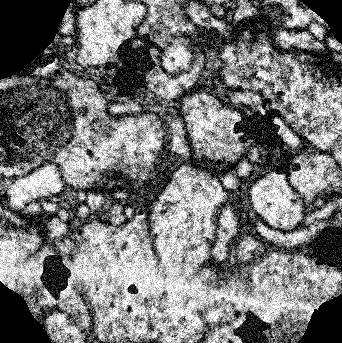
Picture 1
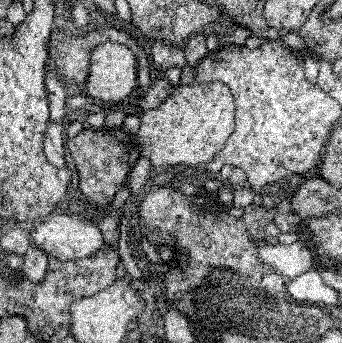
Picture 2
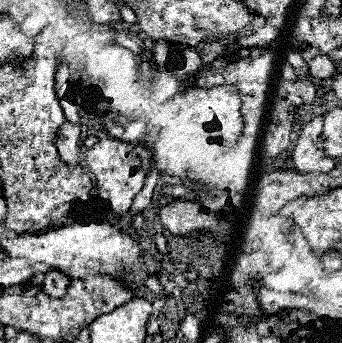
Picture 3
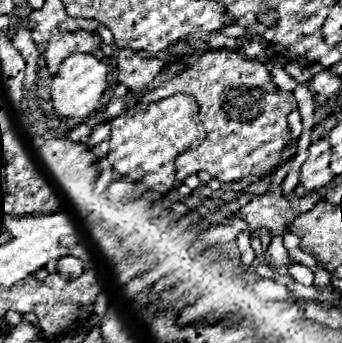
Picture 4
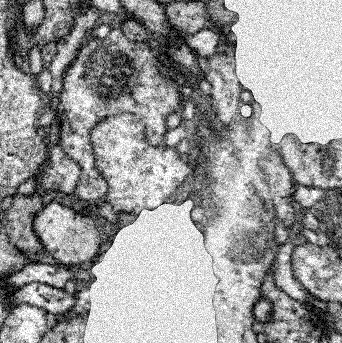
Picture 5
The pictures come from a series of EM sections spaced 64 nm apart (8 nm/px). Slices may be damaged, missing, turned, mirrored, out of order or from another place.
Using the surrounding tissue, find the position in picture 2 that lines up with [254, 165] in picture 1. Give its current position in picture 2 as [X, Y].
[104, 110]

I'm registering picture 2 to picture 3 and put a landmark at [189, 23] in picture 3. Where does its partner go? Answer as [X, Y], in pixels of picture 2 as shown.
[177, 22]

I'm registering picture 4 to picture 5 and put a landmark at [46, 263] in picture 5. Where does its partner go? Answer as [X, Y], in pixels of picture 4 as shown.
[42, 70]

